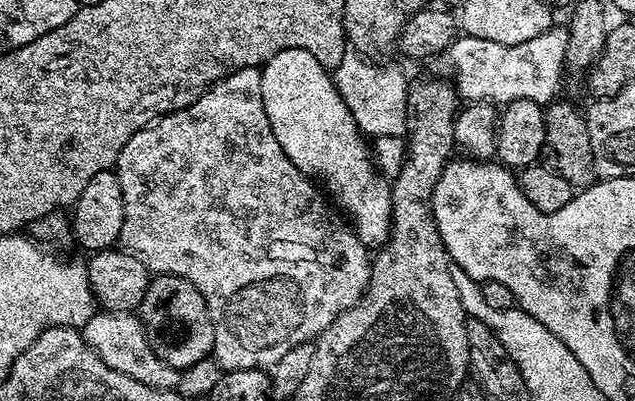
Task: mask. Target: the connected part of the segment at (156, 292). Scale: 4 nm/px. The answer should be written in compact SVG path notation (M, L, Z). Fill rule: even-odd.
M170 275L152 276L139 304L137 316L143 322L143 331L153 351L169 367L182 371L212 356L215 348L213 323L207 314L207 304L201 291L197 291L193 283Z

